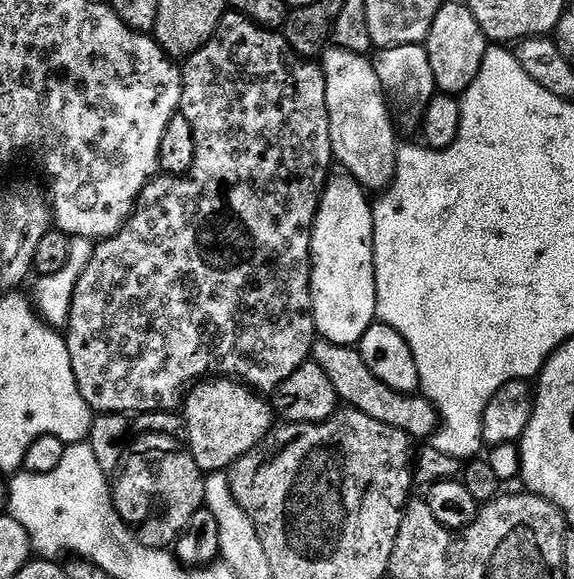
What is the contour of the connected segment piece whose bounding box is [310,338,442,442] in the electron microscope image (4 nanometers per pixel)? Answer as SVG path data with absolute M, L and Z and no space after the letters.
M320 338L312 346L311 363L322 366L326 378L334 382L334 390L340 395L341 401L349 408L355 408L357 412L366 414L383 424L394 426L412 437L413 441L427 441L435 436L436 429L441 427L440 413L436 407L423 394L399 392L386 382L382 382L366 366L359 347L350 344L335 344L329 340Z

